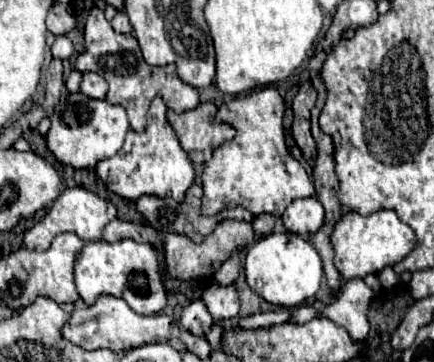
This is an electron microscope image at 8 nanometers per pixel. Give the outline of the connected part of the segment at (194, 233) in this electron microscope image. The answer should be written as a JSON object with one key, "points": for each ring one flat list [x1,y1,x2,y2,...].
{"points":[[191,185,187,189,187,199,183,203,177,203,173,199,159,199,159,197,153,197,153,195,143,195,141,199,137,199,137,209,139,213,147,219,147,223,157,229,157,231,163,231,163,233,181,233,181,235,187,235,189,239,193,239,195,243,201,243,211,231,213,227,219,223,219,221,225,221,225,219,237,219,237,221,249,221,253,219,253,215,243,209,243,207,235,207,235,209,225,209,221,211,219,215,213,215,213,217,203,217,201,215,201,187,199,185]]}

